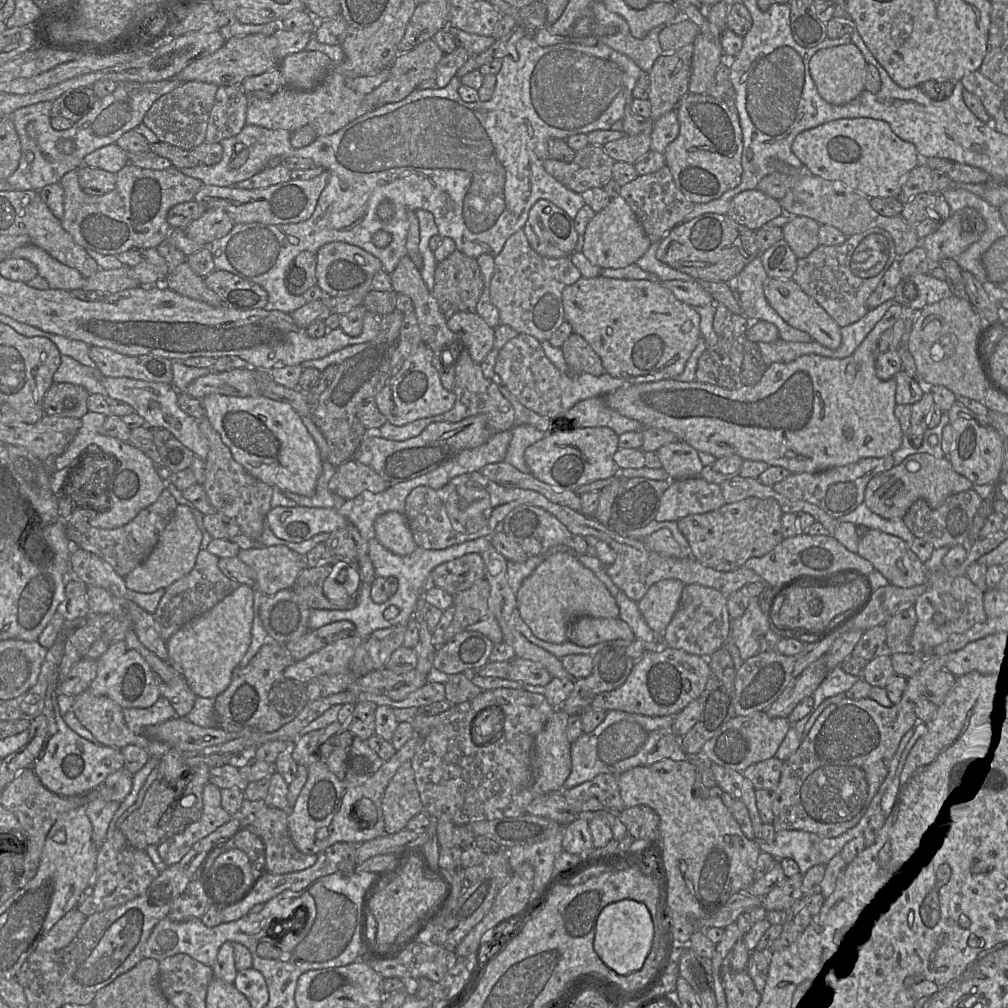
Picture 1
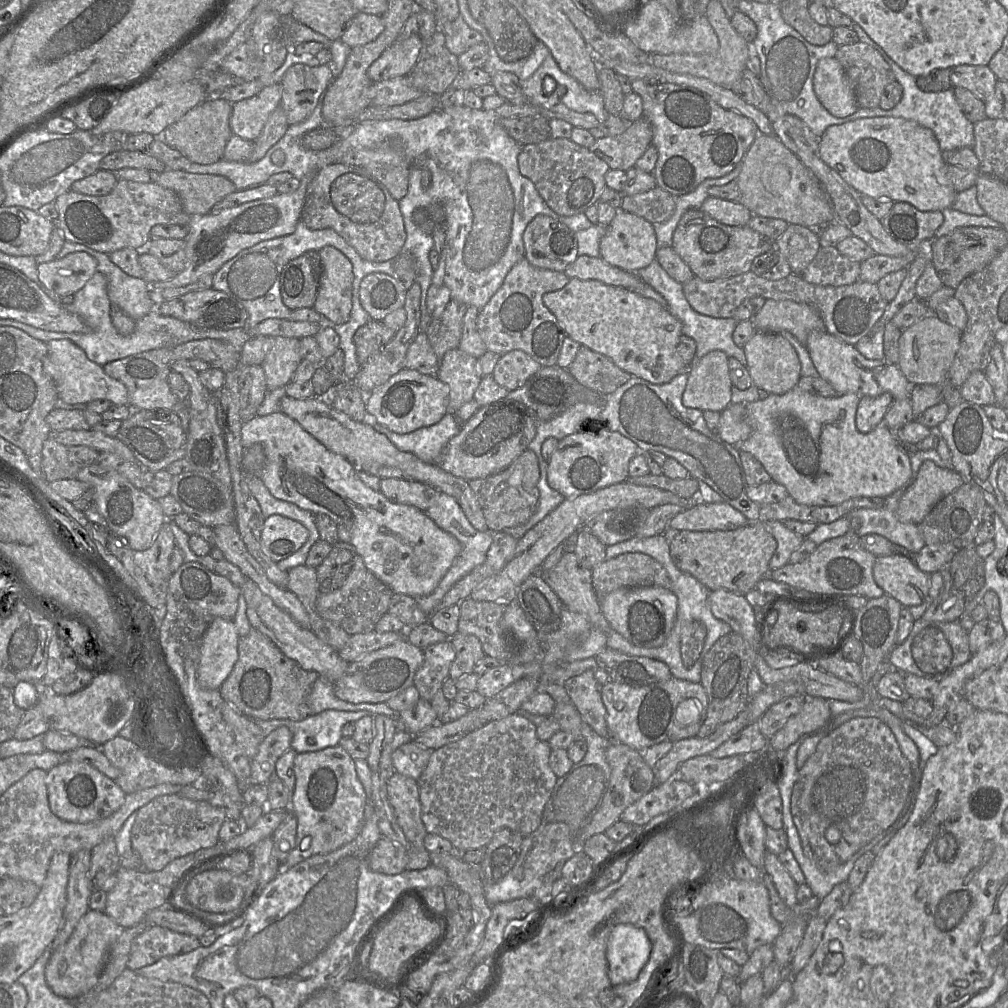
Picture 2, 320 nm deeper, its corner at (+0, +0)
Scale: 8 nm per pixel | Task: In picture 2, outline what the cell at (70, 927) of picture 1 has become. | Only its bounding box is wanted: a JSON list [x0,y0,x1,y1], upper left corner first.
[45,911,123,1001]

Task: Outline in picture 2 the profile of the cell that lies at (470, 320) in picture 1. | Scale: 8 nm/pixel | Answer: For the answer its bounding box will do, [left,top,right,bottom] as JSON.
[436,348,483,415]

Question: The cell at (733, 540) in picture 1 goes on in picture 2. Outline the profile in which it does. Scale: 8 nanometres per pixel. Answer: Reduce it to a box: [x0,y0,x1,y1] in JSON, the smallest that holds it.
[669,520,777,596]

